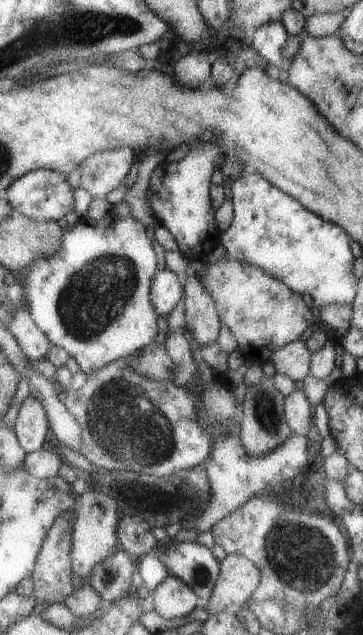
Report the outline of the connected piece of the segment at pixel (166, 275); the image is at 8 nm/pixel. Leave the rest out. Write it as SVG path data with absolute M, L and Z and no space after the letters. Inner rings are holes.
M167 267L156 270L149 286L149 301L156 316L165 317L175 310L175 304L183 298L182 286L176 274Z

